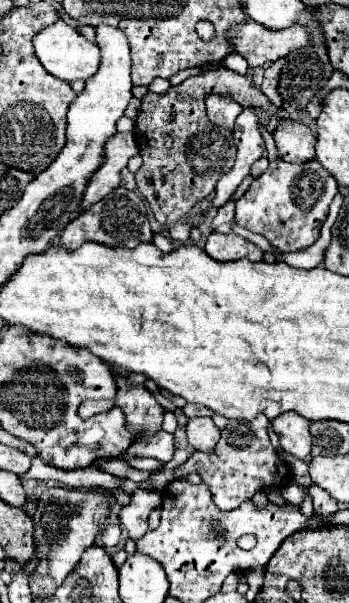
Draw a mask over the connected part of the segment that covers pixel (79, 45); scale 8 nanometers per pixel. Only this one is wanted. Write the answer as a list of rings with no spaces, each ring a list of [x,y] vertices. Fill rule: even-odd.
[[[56,22],[56,26],[48,26],[42,30],[42,34],[36,34],[34,40],[36,56],[42,62],[42,66],[56,78],[64,82],[72,80],[88,80],[96,74],[100,66],[100,50],[94,42],[88,42],[76,28],[70,28],[66,22]]]

